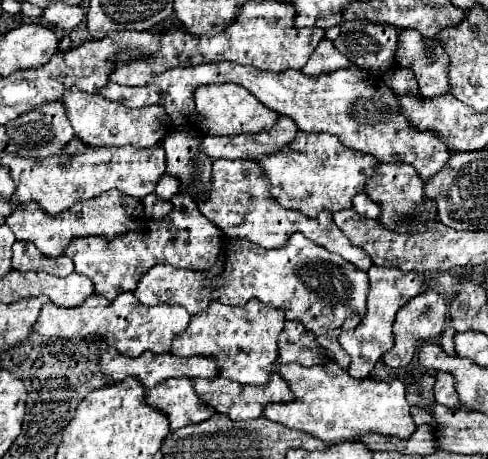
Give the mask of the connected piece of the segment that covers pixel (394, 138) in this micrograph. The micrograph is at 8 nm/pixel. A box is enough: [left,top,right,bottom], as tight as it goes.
[99,62,455,182]

